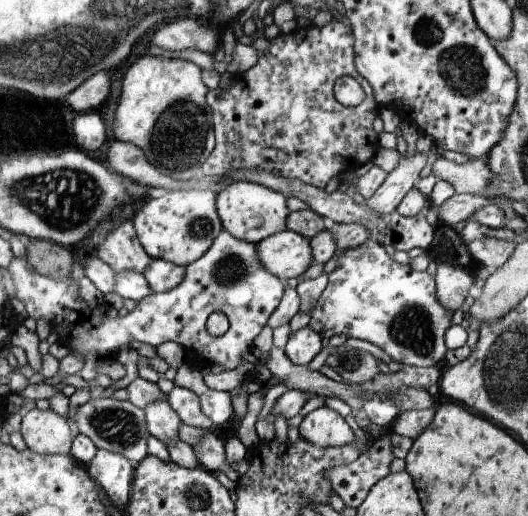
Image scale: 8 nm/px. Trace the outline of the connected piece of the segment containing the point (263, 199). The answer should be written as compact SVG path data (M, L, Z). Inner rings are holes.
M245 180L231 183L216 195L216 210L224 222L225 231L241 241L254 244L259 244L270 235L286 229L289 211L285 203L287 201L281 192Z

